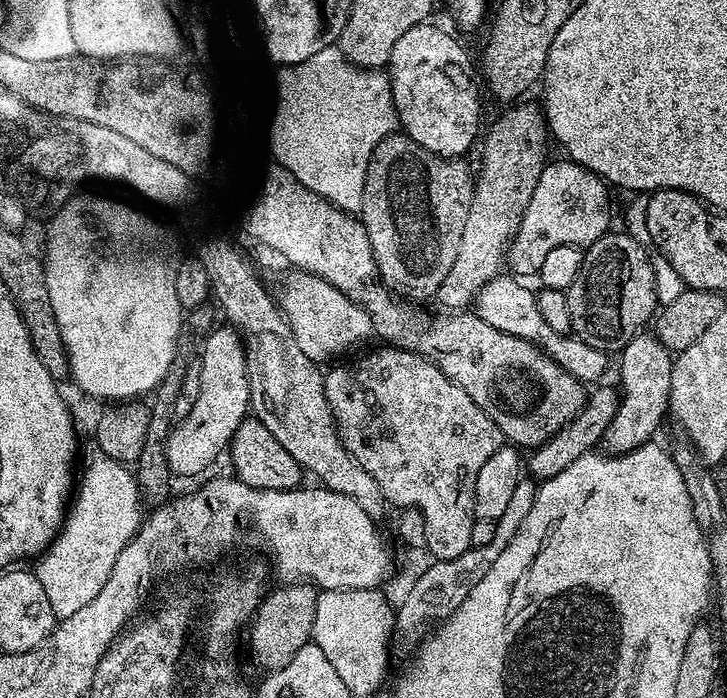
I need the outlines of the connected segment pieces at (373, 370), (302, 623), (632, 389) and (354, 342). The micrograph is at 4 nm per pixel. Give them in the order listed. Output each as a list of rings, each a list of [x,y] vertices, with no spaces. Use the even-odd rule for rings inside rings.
[[[380,346],[377,352],[372,352],[369,356],[354,361],[353,364],[327,369],[324,384],[326,402],[328,409],[332,411],[333,420],[336,421],[336,430],[340,433],[342,447],[351,454],[358,466],[362,466],[362,470],[366,470],[366,474],[370,474],[370,478],[374,478],[374,482],[378,482],[378,486],[386,498],[391,497],[392,492],[401,492],[399,507],[401,509],[416,508],[422,514],[422,518],[426,518],[427,551],[433,552],[436,560],[449,560],[458,558],[458,554],[471,548],[472,531],[477,519],[474,514],[474,482],[478,482],[478,470],[482,470],[484,463],[490,459],[490,454],[494,454],[494,450],[498,450],[502,446],[500,427],[476,405],[474,398],[470,398],[470,394],[466,394],[466,390],[462,390],[462,386],[450,382],[450,378],[446,378],[446,374],[442,374],[442,370],[438,366],[434,366],[426,357],[418,355],[417,352],[408,351],[407,348]]]
[[[307,582],[280,586],[277,592],[269,591],[261,600],[256,615],[250,621],[246,632],[248,648],[252,651],[252,660],[265,673],[277,672],[304,644],[312,639],[314,610],[318,607],[318,592]]]
[[[655,334],[635,336],[619,353],[620,384],[624,387],[623,396],[619,399],[614,422],[606,430],[602,441],[609,453],[632,452],[649,443],[660,428],[660,423],[669,413],[670,374],[672,373],[673,353],[662,346]]]
[[[312,273],[292,275],[296,276],[283,282],[282,294],[276,301],[305,356],[324,364],[373,337],[372,320],[364,308]]]

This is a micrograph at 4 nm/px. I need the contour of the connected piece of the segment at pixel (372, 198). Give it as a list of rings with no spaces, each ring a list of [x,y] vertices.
[[[393,134],[380,144],[368,172],[362,223],[374,250],[380,279],[393,297],[405,302],[431,301],[435,297],[446,282],[446,274],[450,274],[450,266],[454,266],[454,258],[458,258],[462,230],[466,230],[475,192],[473,173],[468,173],[455,159],[436,156],[403,134]]]

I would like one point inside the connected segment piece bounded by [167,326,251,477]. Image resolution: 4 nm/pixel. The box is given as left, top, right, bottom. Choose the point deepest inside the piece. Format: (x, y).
(199, 439)

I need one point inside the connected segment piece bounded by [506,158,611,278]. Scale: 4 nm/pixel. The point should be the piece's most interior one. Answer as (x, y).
(570, 206)

